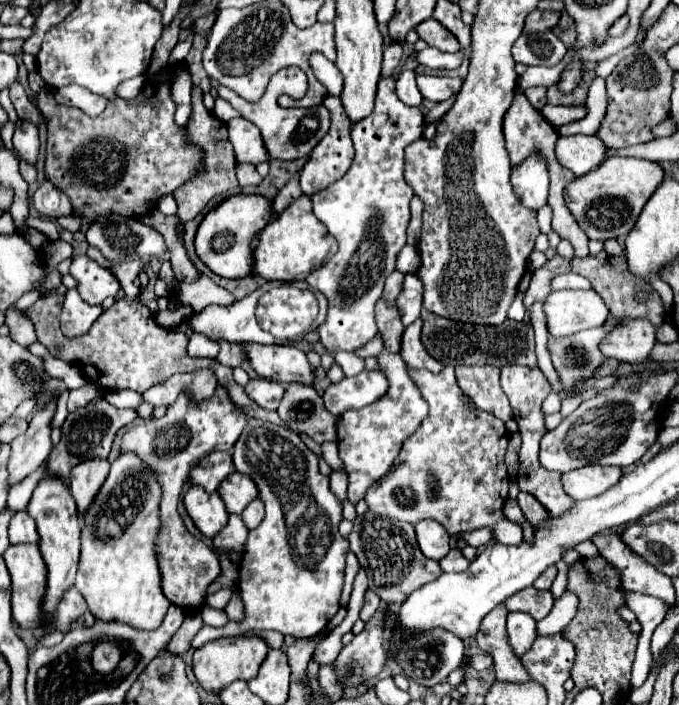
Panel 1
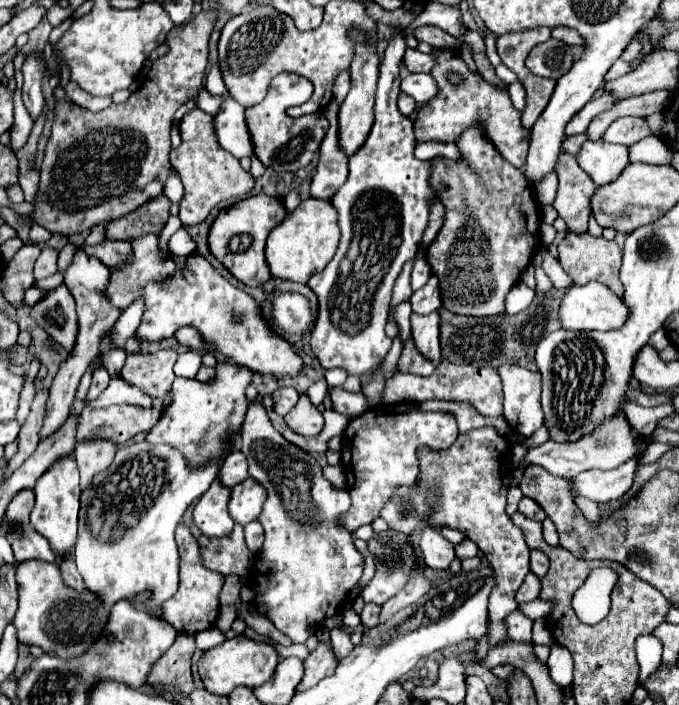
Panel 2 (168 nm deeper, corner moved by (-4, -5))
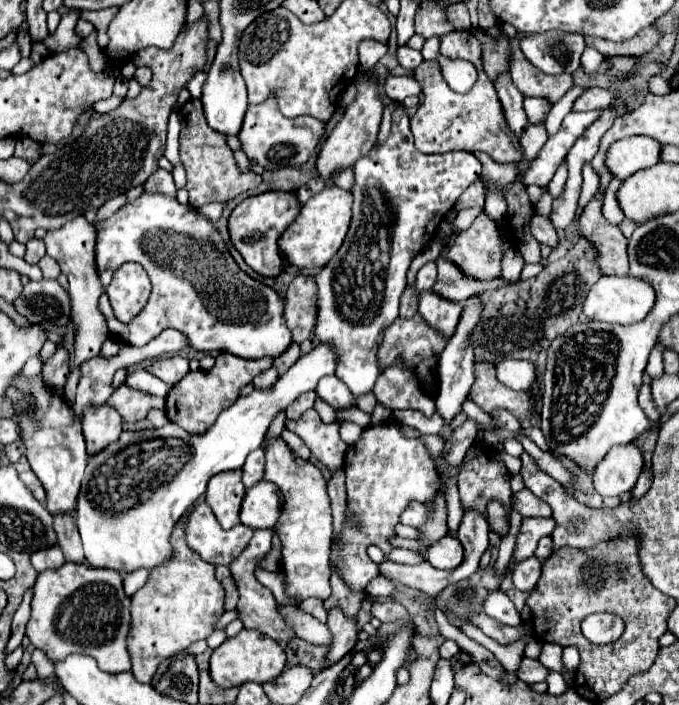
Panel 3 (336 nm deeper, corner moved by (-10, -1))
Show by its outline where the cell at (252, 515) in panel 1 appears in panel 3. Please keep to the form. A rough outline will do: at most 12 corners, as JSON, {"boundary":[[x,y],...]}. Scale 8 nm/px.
{"boundary":[[256,530],[230,564],[244,628],[292,640],[278,602],[256,580],[270,552],[270,530]]}

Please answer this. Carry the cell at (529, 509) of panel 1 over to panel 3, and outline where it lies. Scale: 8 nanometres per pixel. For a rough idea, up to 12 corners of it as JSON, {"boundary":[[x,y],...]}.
{"boundary":[[528,488],[512,494],[524,518],[552,516],[550,506]]}

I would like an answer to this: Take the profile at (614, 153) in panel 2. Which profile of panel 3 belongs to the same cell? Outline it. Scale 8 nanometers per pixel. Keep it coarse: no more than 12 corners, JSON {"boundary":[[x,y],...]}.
{"boundary":[[630,136],[610,146],[606,168],[626,180],[660,162],[662,144]]}

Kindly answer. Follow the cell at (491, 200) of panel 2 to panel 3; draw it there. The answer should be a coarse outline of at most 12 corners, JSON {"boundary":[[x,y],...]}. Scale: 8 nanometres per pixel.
{"boundary":[[484,212],[442,256],[478,280],[502,270],[496,224]]}

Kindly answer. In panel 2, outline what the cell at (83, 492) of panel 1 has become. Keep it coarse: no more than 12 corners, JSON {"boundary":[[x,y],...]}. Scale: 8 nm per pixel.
{"boundary":[[108,440],[76,444],[80,488],[108,468],[116,448]]}

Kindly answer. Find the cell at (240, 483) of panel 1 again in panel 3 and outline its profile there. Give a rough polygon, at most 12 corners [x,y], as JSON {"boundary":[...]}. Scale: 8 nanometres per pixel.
{"boundary":[[262,480],[246,490],[240,522],[272,530],[282,512],[282,492]]}

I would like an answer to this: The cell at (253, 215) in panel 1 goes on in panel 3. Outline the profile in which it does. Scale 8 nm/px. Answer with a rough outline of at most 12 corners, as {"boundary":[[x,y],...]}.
{"boundary":[[262,192],[228,220],[232,244],[262,276],[280,276],[278,238],[294,192]]}

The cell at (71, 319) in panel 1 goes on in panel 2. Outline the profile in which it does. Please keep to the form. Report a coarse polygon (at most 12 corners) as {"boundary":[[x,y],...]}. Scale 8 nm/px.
{"boundary":[[62,284],[32,310],[68,356],[76,348],[76,302]]}

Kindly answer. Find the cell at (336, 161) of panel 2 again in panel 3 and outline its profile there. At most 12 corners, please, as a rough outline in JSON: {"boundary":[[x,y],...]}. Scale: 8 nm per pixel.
{"boundary":[[338,172],[332,178],[336,186],[350,190],[354,184],[354,172]]}

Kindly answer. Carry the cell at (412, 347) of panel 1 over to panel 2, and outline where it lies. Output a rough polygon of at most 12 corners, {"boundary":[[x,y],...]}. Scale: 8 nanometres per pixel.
{"boundary":[[438,312],[412,314],[412,338],[424,358],[440,364]]}

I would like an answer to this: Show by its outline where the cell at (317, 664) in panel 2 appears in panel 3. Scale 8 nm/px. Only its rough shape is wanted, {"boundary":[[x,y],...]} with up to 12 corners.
{"boundary":[[340,608],[328,612],[334,634],[326,660],[334,664],[354,648],[356,620]]}

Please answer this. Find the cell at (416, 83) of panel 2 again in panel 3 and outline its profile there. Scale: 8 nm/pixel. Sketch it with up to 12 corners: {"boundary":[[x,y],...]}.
{"boundary":[[390,76],[384,86],[392,102],[418,96],[414,76]]}

